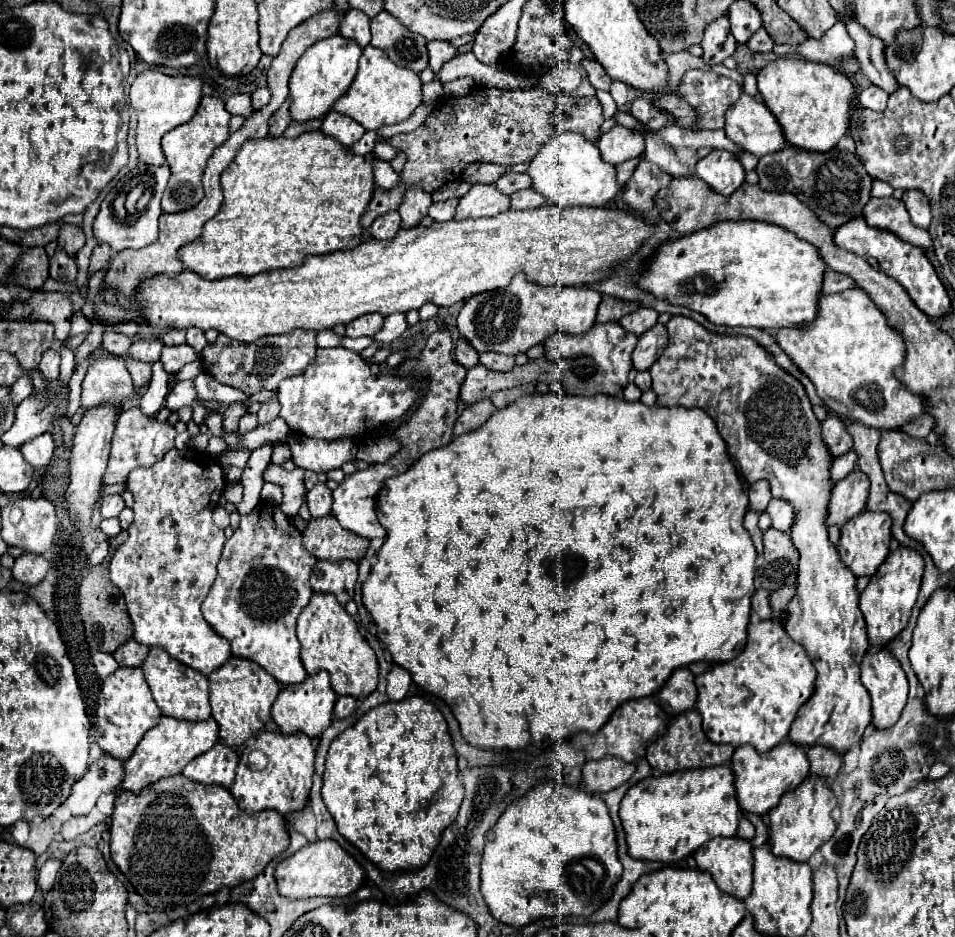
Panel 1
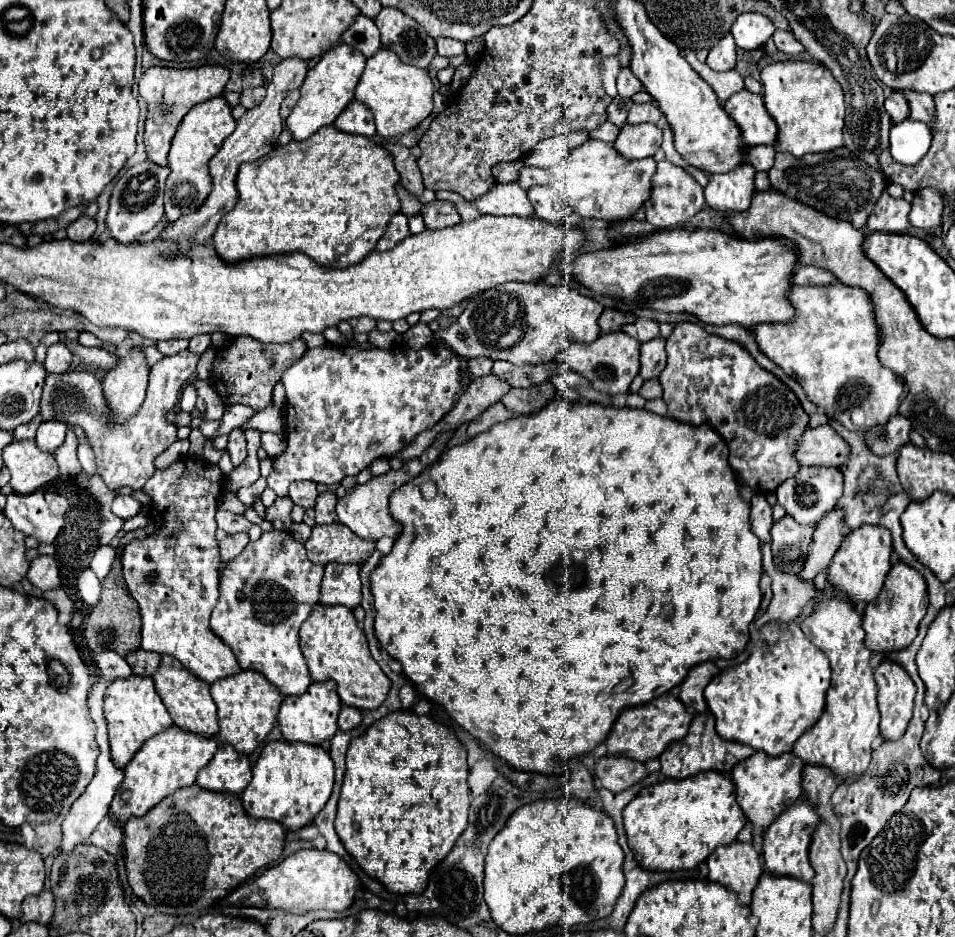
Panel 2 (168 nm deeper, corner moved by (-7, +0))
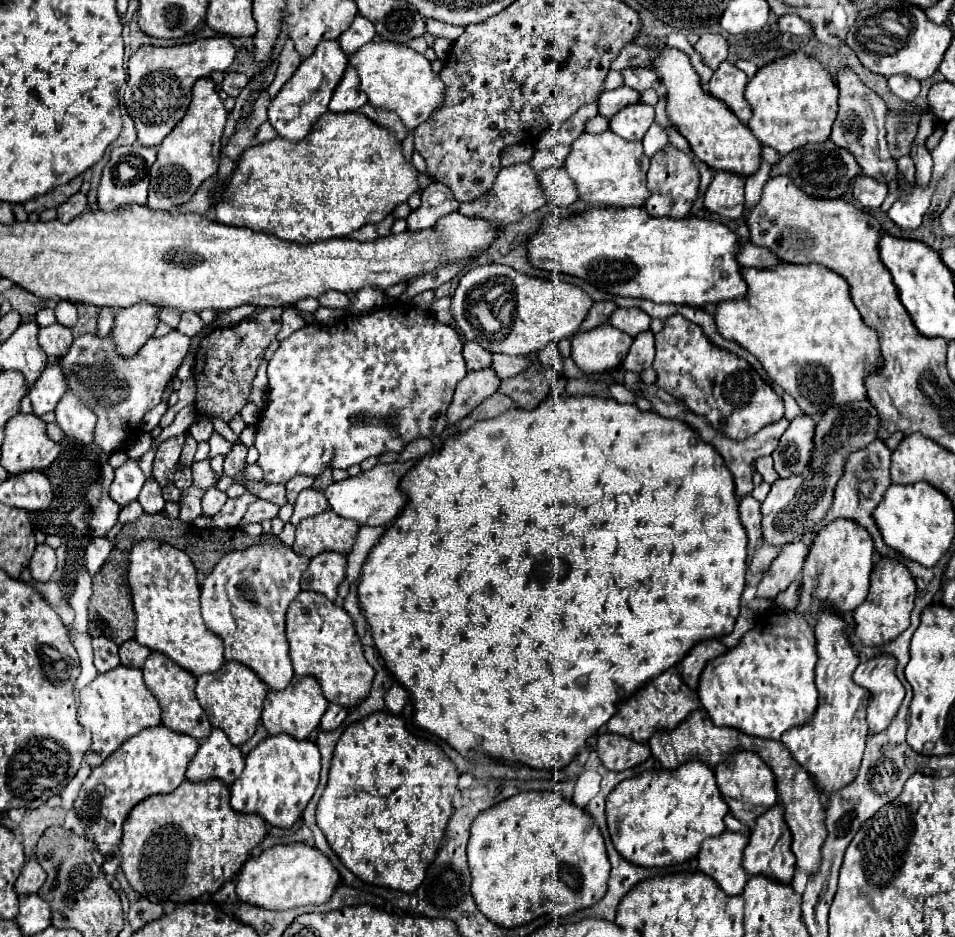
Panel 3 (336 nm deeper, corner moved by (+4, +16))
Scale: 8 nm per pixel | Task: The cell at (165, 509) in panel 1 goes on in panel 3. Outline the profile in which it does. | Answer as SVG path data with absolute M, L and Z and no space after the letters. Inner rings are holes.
M152 540L134 544L130 552L128 582L132 586L132 598L134 598L134 612L136 612L136 638L134 640L138 644L144 644L150 650L156 650L172 658L174 664L188 670L196 678L208 672L216 672L224 664L222 640L204 626L204 620L200 616L200 588L196 584L196 568L186 552L174 546L168 546L168 544L152 542Z

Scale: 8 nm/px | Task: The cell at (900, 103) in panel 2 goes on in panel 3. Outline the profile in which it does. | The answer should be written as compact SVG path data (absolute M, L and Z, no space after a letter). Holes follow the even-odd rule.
M892 76L888 78L888 88L902 100L912 102L920 94L920 80L912 76Z

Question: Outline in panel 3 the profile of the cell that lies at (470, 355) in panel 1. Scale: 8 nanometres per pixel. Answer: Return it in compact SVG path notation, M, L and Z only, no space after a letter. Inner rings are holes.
M464 342L464 360L466 360L466 368L470 372L492 366L492 354L488 350L480 348L480 344L476 344L476 342Z

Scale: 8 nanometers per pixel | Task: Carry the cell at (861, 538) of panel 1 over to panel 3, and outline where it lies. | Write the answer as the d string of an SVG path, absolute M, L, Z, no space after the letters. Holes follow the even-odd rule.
M834 520L832 524L826 524L820 532L816 532L812 548L808 550L808 560L804 560L804 572L800 576L798 590L798 606L792 612L816 616L818 612L830 608L836 614L844 616L846 612L856 610L856 606L860 606L868 594L872 554L872 538L864 528L860 528L852 520Z

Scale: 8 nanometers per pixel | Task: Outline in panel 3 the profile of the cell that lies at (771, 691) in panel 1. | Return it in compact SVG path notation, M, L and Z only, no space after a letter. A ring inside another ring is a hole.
M772 612L760 618L738 646L708 662L700 676L698 696L716 726L732 726L756 738L780 740L786 730L804 726L816 712L816 660L816 638L810 622L794 612Z

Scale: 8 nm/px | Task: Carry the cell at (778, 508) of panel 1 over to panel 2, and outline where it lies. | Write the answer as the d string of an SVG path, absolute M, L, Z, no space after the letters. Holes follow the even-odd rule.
M803 466L801 472L793 478L787 478L779 488L777 488L777 504L785 508L787 514L799 524L815 524L819 522L831 508L837 504L839 496L843 494L843 474L839 468L831 466Z

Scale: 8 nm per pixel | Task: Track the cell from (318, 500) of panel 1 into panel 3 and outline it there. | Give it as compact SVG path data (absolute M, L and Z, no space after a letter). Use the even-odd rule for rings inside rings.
M308 488L304 492L300 492L296 504L294 504L294 514L290 518L290 522L294 526L300 524L300 520L308 518L308 516L316 516L320 512L324 512L328 508L328 502L326 502L326 496L324 492L320 490L314 490L314 488Z

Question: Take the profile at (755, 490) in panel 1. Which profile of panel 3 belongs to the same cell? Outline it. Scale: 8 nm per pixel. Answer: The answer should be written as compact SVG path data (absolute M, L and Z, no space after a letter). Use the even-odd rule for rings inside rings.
M744 496L740 500L740 520L748 534L748 548L752 550L762 540L762 514L760 514L760 502L754 500L754 496Z

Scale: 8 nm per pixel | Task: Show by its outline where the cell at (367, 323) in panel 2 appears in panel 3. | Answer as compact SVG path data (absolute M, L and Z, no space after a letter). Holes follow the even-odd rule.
M324 292L324 296L318 298L320 306L328 306L328 308L346 308L350 298L348 294L342 294L342 292Z

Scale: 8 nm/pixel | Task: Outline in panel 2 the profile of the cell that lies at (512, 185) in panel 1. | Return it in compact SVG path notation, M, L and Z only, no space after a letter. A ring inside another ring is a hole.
M523 168L521 170L521 176L517 180L517 184L523 188L523 190L529 190L533 186L541 186L541 184L549 184L549 176L543 168Z

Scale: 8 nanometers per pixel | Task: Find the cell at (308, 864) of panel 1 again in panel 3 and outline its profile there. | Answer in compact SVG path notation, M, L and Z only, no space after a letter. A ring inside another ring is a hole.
M296 842L286 846L266 848L260 856L250 858L236 880L236 892L242 902L268 908L268 910L290 910L296 906L324 904L330 900L340 876L332 862L314 846Z

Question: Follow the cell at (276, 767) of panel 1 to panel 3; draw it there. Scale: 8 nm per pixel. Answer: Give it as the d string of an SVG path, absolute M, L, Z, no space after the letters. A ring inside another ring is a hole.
M288 734L264 738L248 756L242 776L230 786L230 806L236 812L256 814L276 828L290 828L316 792L320 778L320 752L310 740L294 740Z

